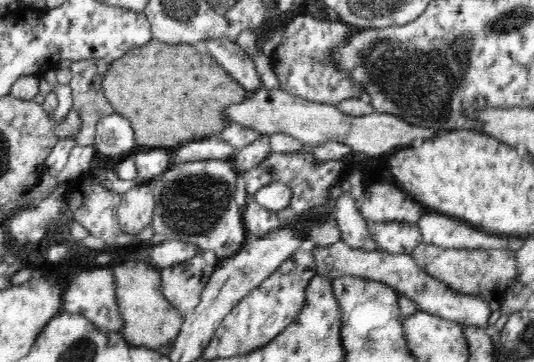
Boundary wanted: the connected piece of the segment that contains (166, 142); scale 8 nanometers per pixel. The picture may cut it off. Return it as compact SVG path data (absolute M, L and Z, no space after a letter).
M151 39L144 45L129 49L126 55L109 64L102 81L103 94L112 104L114 112L123 115L131 123L138 148L167 148L184 145L182 141L194 141L202 137L210 137L220 133L230 125L225 117L225 109L232 104L245 100L248 91L242 89L190 89L190 81L198 81L196 77L212 77L212 67L180 67L188 65L188 45L164 44Z

